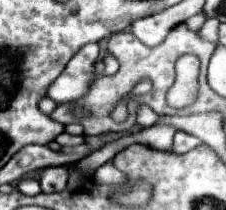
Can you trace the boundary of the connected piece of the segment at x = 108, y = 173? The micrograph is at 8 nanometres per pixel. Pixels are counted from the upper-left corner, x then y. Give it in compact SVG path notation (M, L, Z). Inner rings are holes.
M112 160L107 161L95 171L94 180L97 183L109 185L127 183L127 178L113 166Z

